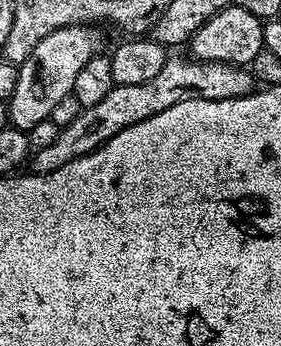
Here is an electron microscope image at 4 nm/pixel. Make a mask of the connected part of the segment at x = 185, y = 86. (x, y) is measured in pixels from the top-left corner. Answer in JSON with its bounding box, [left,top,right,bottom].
[33,56,256,173]

